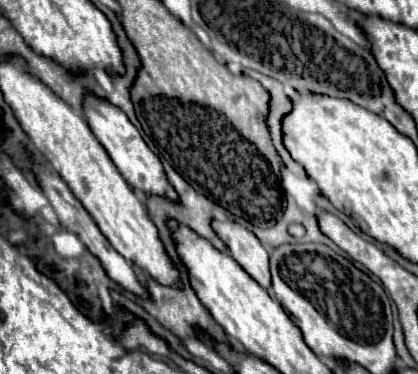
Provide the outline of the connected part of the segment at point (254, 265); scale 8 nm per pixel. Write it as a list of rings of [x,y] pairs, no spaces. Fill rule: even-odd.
[[[213,219],[213,231],[225,243],[229,255],[265,289],[271,289],[269,253],[263,249],[253,231],[237,221]]]

